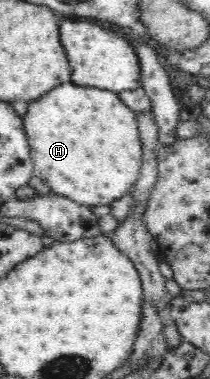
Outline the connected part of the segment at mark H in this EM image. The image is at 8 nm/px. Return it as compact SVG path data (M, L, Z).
M74 83L61 84L58 88L54 88L52 92L48 92L46 96L42 96L38 100L32 101L27 108L27 112L23 116L24 129L31 152L33 162L33 176L46 182L52 192L66 197L80 205L87 207L110 206L112 202L120 198L124 198L129 194L138 180L140 171L142 170L142 143L140 143L140 132L137 126L136 115L131 108L128 108L118 97L118 93L109 90L100 90L100 88L90 88L76 86Z

